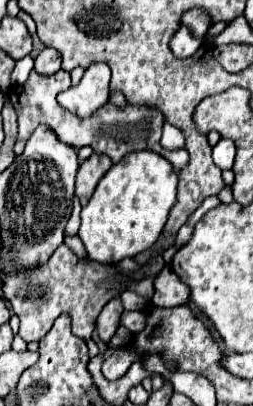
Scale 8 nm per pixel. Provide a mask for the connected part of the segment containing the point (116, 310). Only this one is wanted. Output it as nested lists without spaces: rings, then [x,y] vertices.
[[[119,298],[111,300],[111,302],[103,308],[103,312],[99,314],[99,318],[97,318],[97,332],[99,332],[99,338],[101,338],[105,344],[109,344],[109,340],[111,340],[113,334],[115,334],[115,330],[119,328],[119,324],[121,324],[121,314],[123,314],[123,304],[121,304]]]

